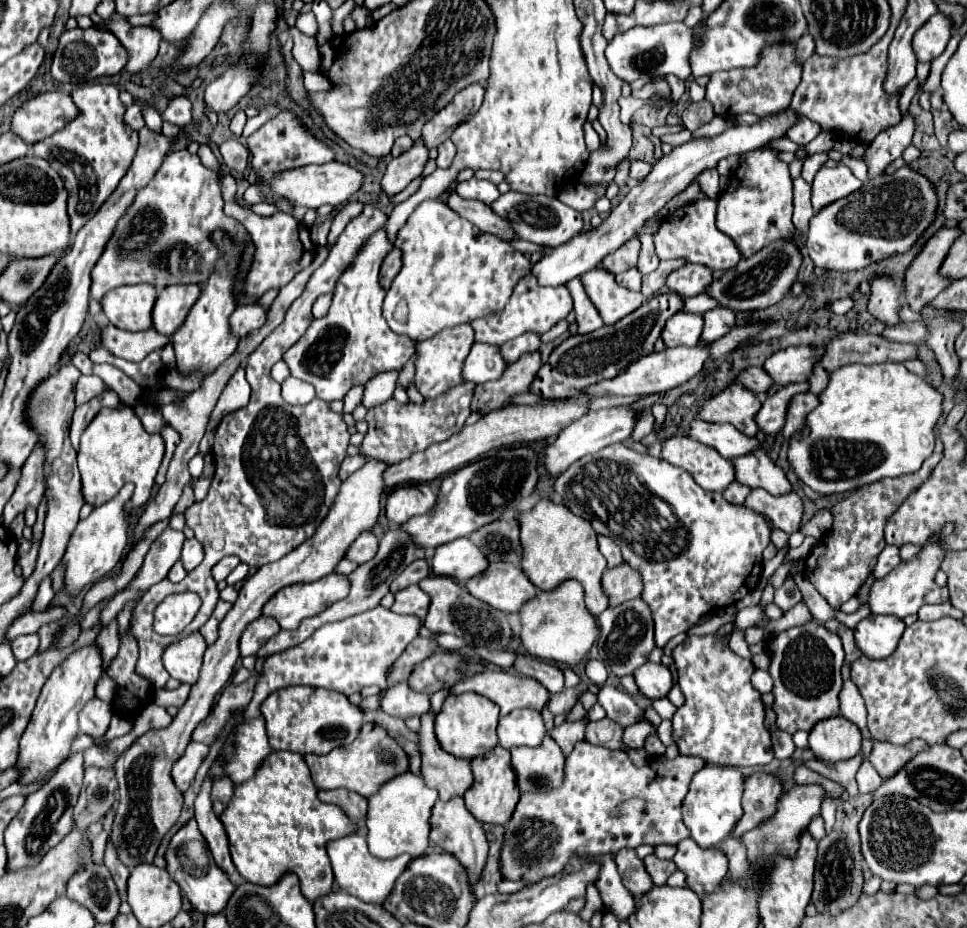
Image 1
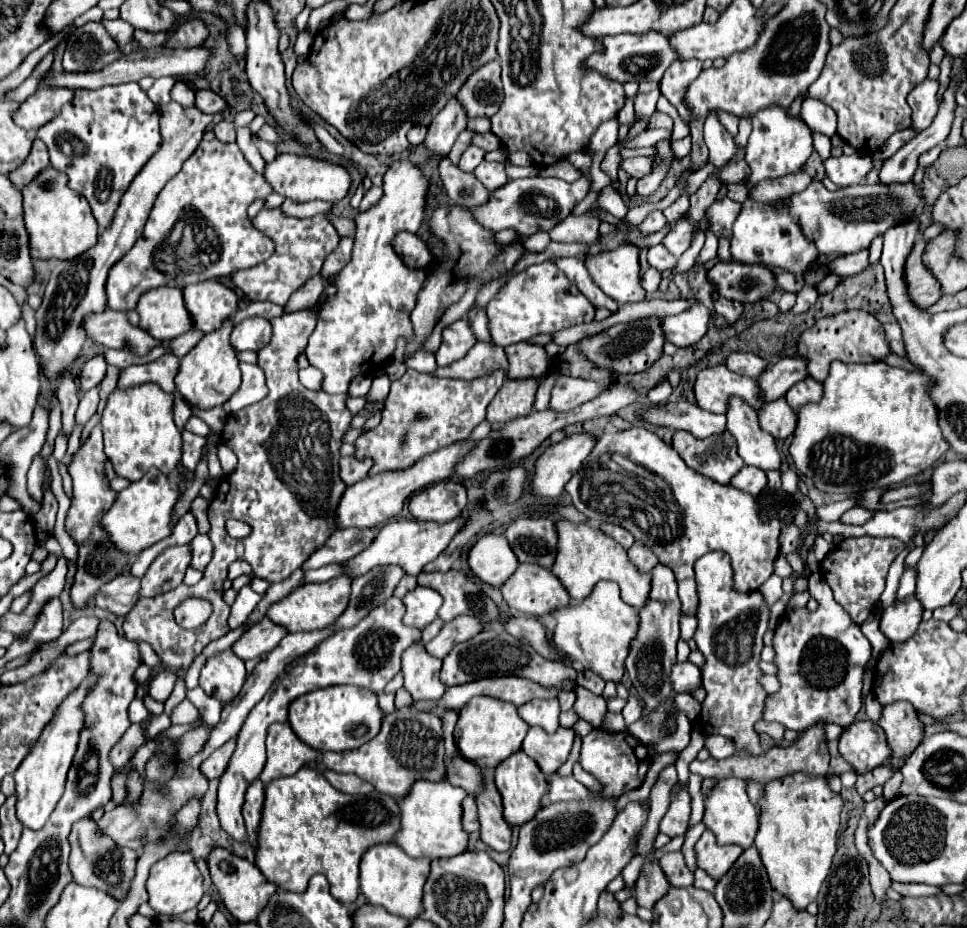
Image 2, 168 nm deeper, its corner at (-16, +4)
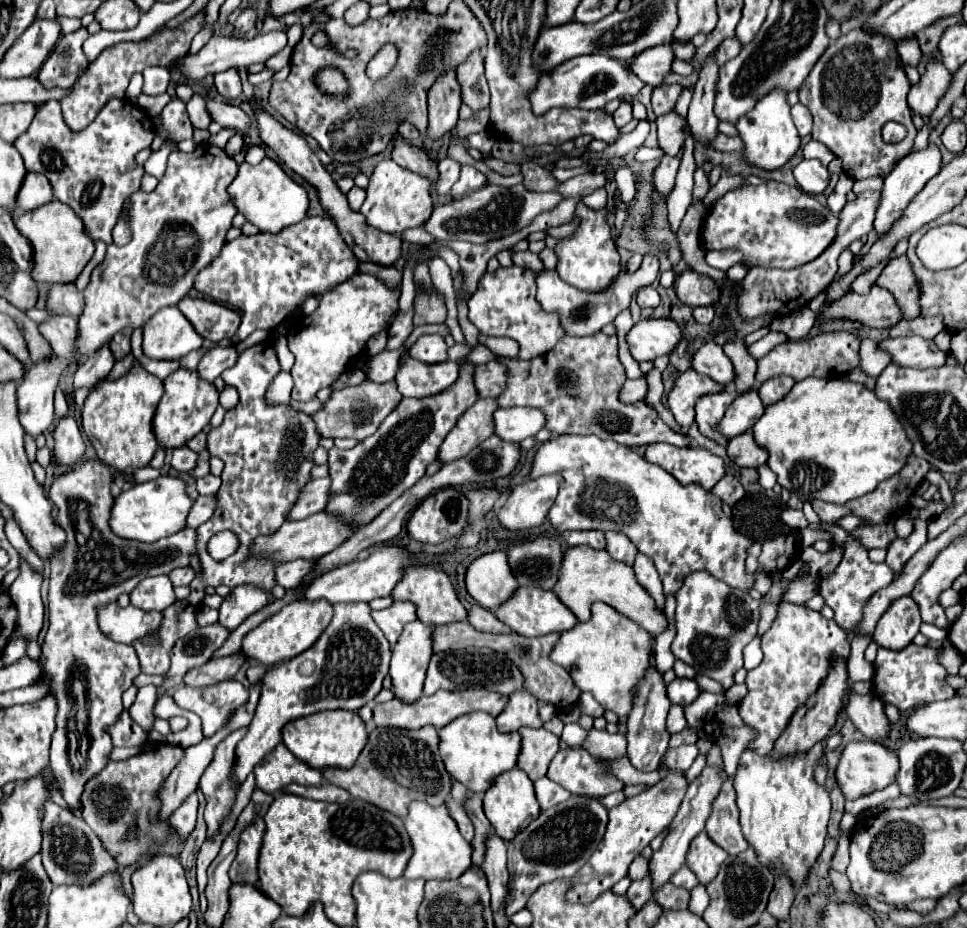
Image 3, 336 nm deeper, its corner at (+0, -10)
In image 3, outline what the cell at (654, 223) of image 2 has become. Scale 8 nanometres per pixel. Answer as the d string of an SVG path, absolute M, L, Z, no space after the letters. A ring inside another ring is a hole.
M676 111L658 117L656 125L658 125L658 143L666 151L666 155L678 155L686 137L692 137L686 119L682 119Z

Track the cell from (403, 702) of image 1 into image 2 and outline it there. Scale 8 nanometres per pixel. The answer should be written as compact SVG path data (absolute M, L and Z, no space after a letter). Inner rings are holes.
M416 643L412 647L408 647L402 655L402 673L404 673L404 689L412 695L414 701L438 701L442 699L446 687L440 683L438 679L438 673L440 673L440 667L442 667L442 661L440 659L434 659L426 653L424 645L422 643Z

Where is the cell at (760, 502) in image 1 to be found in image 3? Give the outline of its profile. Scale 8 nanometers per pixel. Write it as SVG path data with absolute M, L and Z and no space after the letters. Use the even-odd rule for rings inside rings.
M760 465L760 467L758 467L758 483L760 483L764 489L774 487L774 483L776 483L774 473L772 473L766 465Z

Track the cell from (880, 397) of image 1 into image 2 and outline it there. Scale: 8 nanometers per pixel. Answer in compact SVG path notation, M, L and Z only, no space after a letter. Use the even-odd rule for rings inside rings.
M834 361L830 365L830 375L824 381L822 401L812 403L812 405L804 405L798 411L798 425L796 425L796 431L794 431L794 441L790 445L790 455L792 455L792 461L794 461L796 469L802 475L810 477L816 485L816 489L820 489L824 493L836 493L836 495L852 495L852 493L864 493L864 491L874 489L874 487L890 487L892 483L902 483L910 477L916 477L916 475L924 473L926 469L930 469L930 465L934 465L950 449L950 445L944 439L942 429L938 425L938 407L932 401L930 387L932 387L932 377L926 377L924 373L904 371L900 367L890 367L886 363L876 365L876 363L840 363L840 361Z

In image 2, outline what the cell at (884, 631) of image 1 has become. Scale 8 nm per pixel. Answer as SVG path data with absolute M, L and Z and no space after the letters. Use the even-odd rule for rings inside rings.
M906 597L904 601L896 601L882 611L880 631L890 643L908 641L922 619L922 605L914 597Z

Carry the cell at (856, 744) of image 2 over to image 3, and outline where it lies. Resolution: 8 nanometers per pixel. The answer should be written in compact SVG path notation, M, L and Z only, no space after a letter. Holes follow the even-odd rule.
M852 741L842 751L842 757L836 769L836 779L846 799L858 799L862 795L868 795L872 791L884 789L890 783L894 783L898 769L900 769L898 755L890 747L882 745L880 741Z

